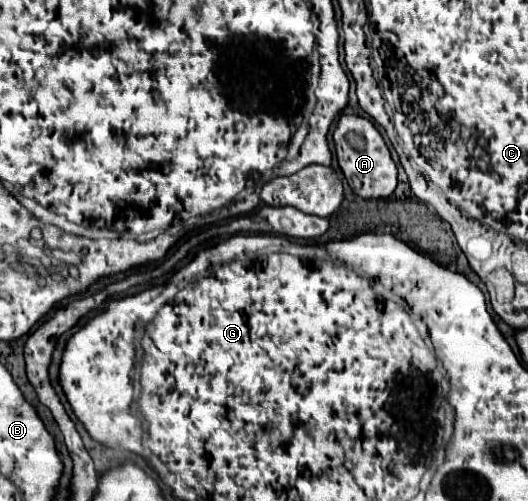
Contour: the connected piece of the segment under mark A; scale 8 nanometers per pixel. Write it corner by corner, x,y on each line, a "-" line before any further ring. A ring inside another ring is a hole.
342,114
334,130
334,144
336,144
338,166
342,168
354,194
362,198
386,198
396,190
398,168
394,160
390,158
390,150
382,134
376,130
376,126
370,120
360,118
360,116

